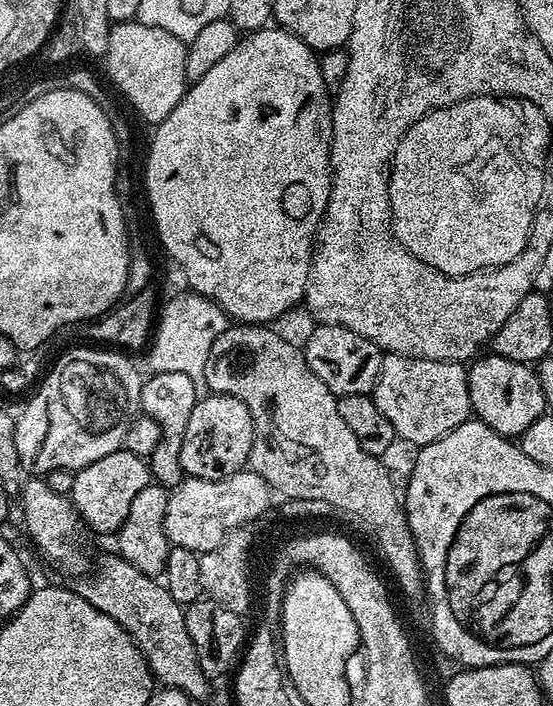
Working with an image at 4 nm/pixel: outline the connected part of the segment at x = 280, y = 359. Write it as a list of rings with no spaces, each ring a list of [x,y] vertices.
[[[233,323],[210,347],[206,362],[206,382],[209,393],[238,398],[250,410],[250,418],[256,433],[250,446],[247,467],[256,472],[268,483],[269,488],[280,492],[288,500],[321,500],[339,508],[341,513],[357,516],[372,531],[386,563],[392,567],[396,584],[416,600],[425,595],[426,581],[424,567],[420,565],[420,555],[414,542],[414,534],[408,525],[401,493],[396,492],[396,484],[388,473],[385,461],[374,454],[366,454],[350,431],[350,426],[342,419],[338,410],[338,398],[310,370],[303,351],[289,346],[283,338],[278,338],[270,326],[262,324]]]

